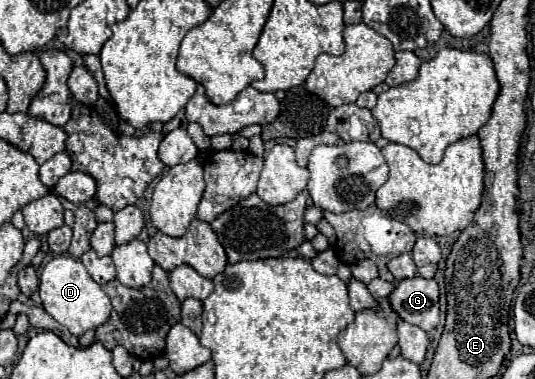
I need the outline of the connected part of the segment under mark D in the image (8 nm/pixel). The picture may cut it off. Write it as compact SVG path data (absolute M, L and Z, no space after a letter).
M68 254L54 256L42 268L42 272L40 272L40 298L42 298L44 310L48 314L52 314L74 336L82 336L86 330L102 326L112 312L110 298L104 294L104 290L88 276L82 262L78 258L68 256Z

